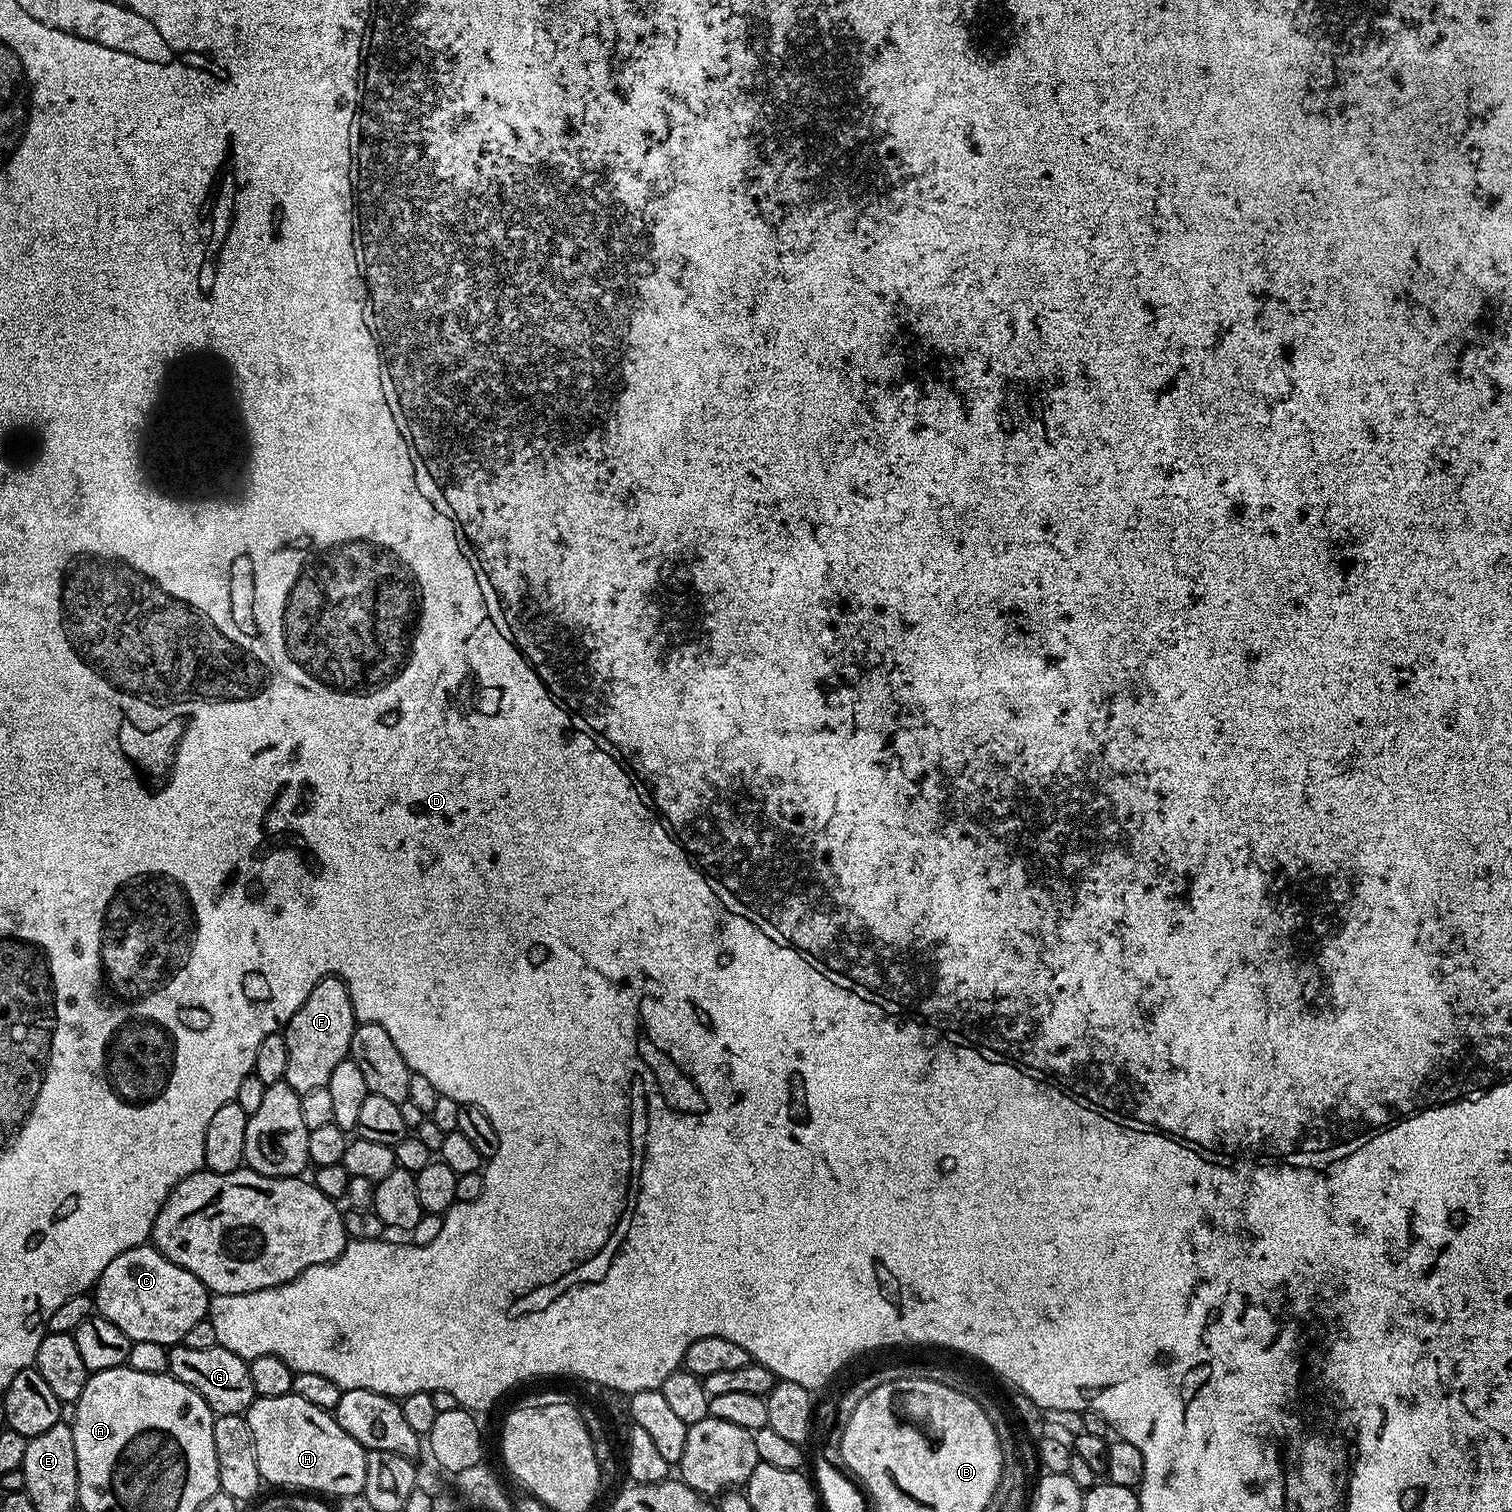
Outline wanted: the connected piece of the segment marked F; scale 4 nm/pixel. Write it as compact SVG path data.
M338 976L322 978L310 990L306 1002L298 1006L282 1031L286 1038L286 1068L283 1080L296 1092L307 1094L327 1089L330 1074L338 1062L349 1059L348 1047L358 1023L348 987Z

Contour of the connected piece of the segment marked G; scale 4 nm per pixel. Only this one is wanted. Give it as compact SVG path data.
M179 1343L169 1347L167 1375L173 1376L178 1382L190 1386L212 1408L216 1416L234 1414L239 1416L247 1413L248 1408L256 1399L254 1382L250 1382L248 1361L233 1352L230 1348L215 1347L210 1350L190 1350L190 1346Z

